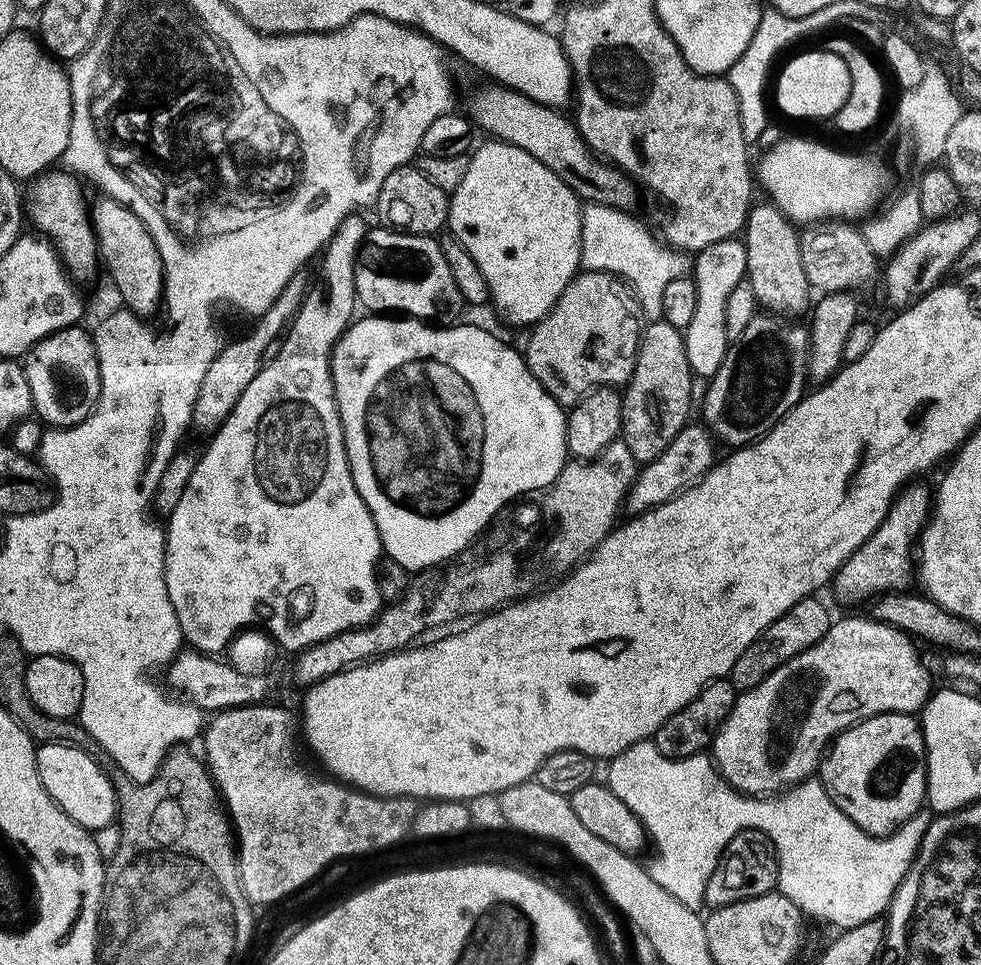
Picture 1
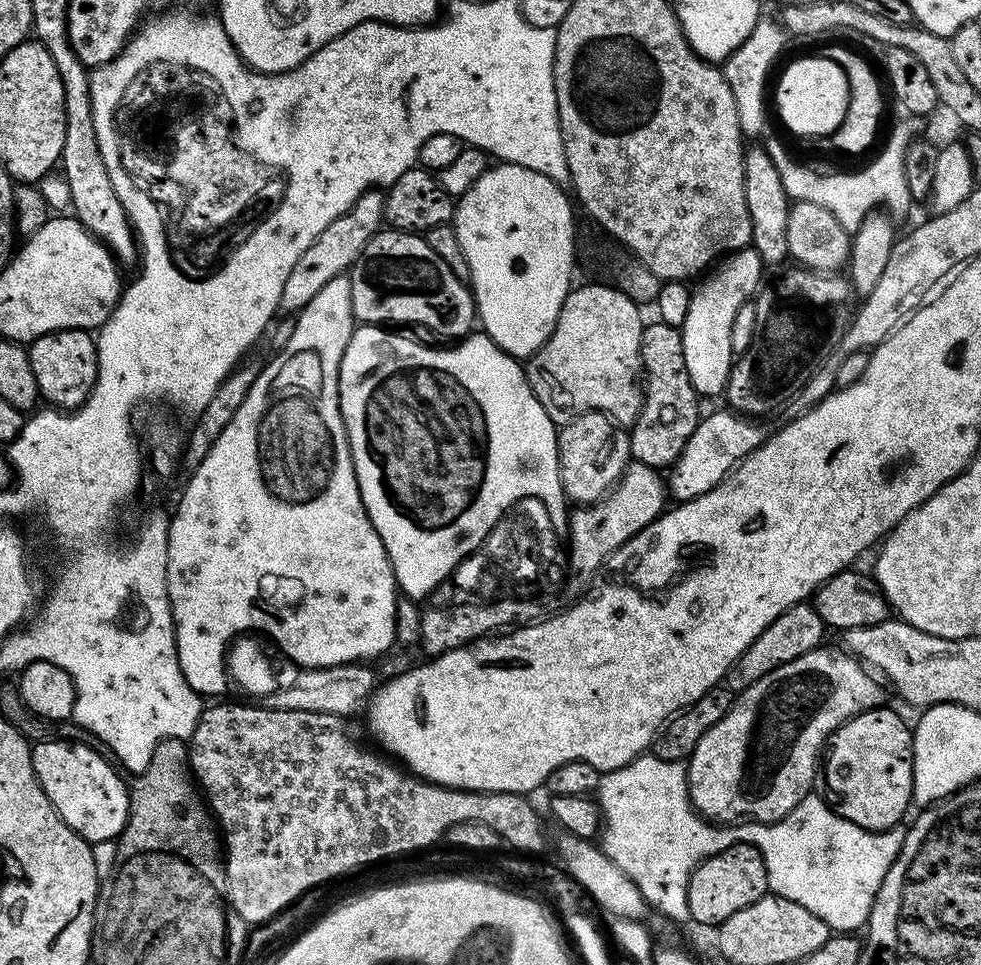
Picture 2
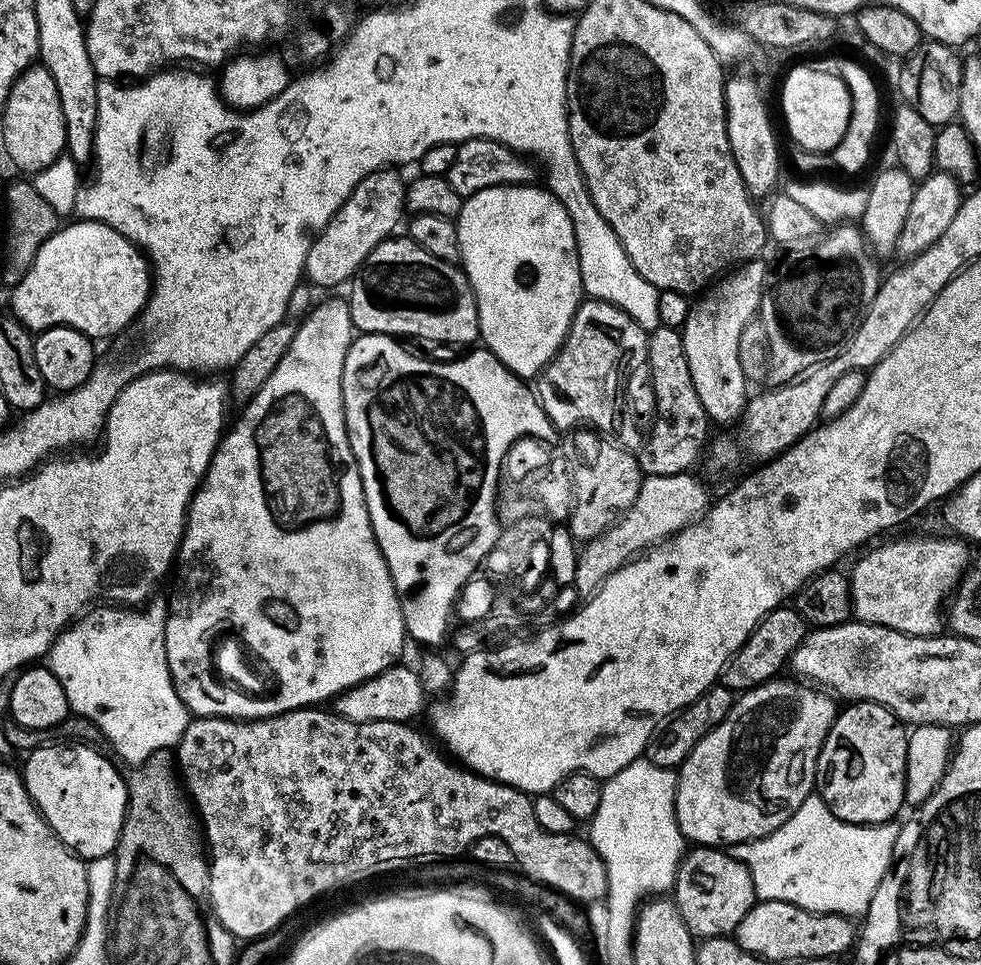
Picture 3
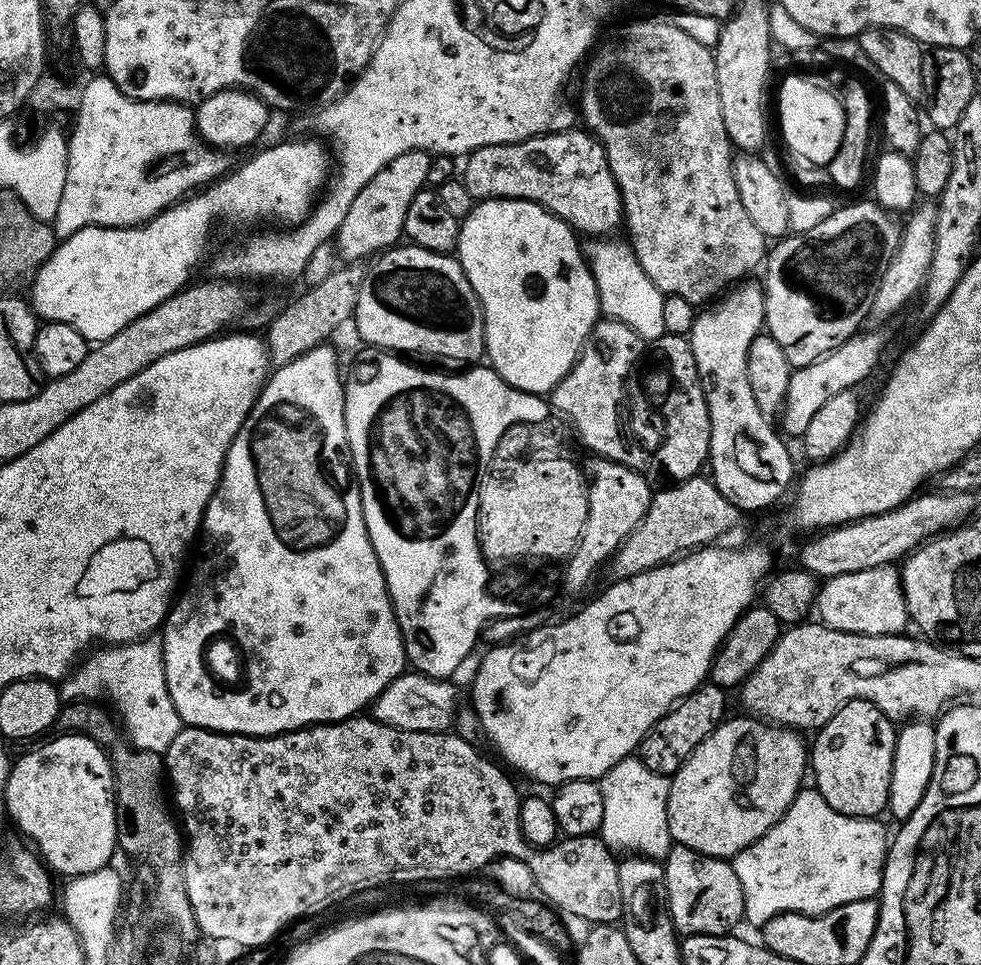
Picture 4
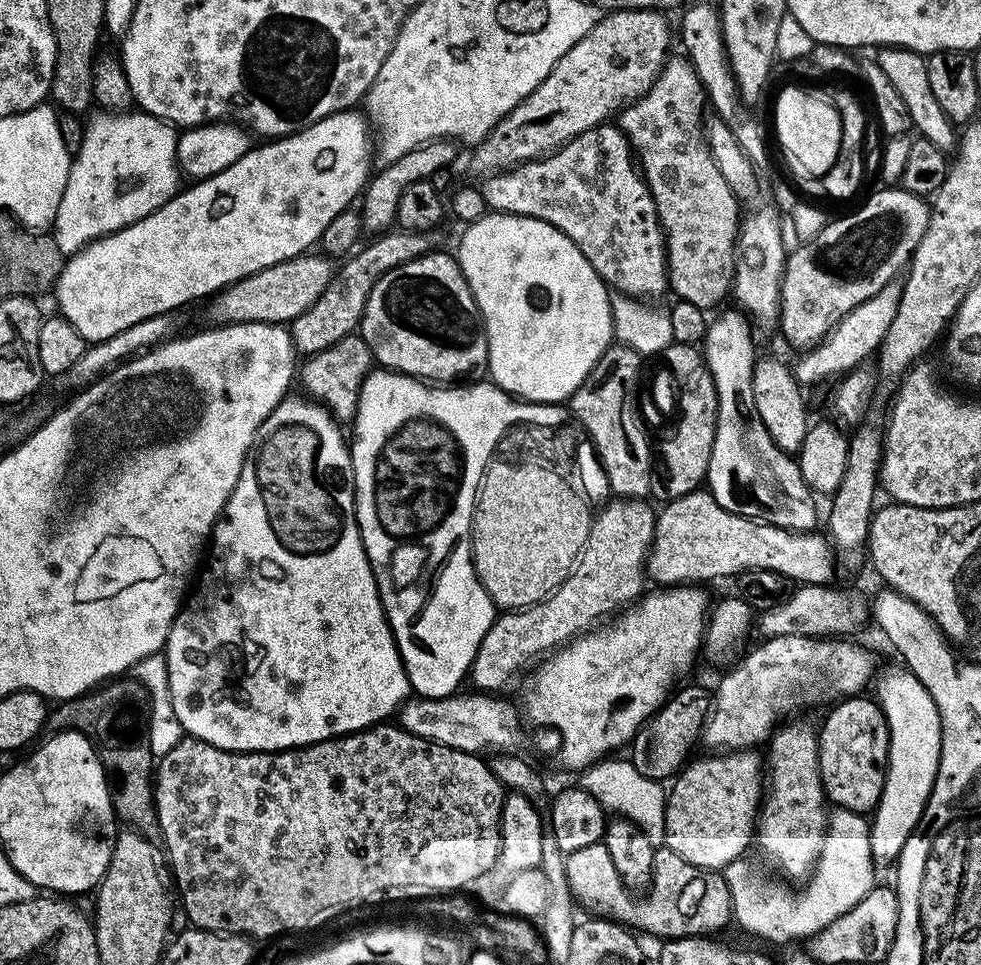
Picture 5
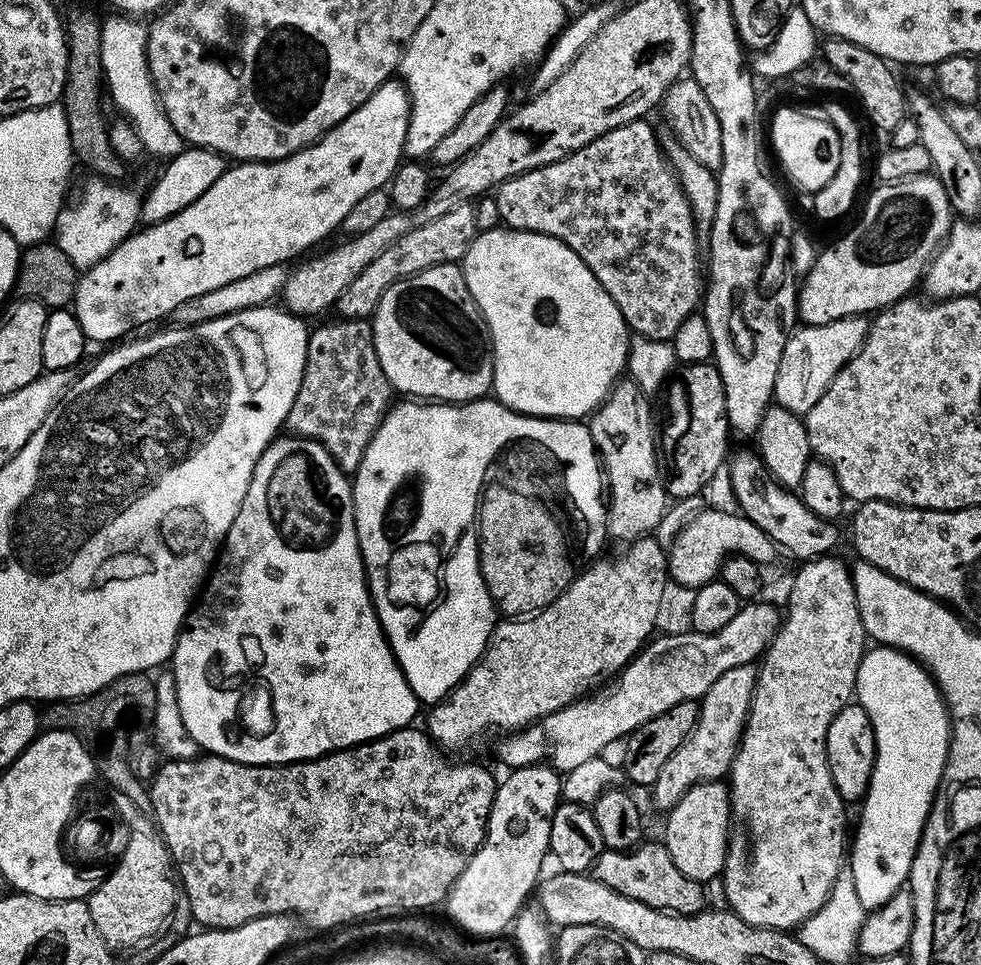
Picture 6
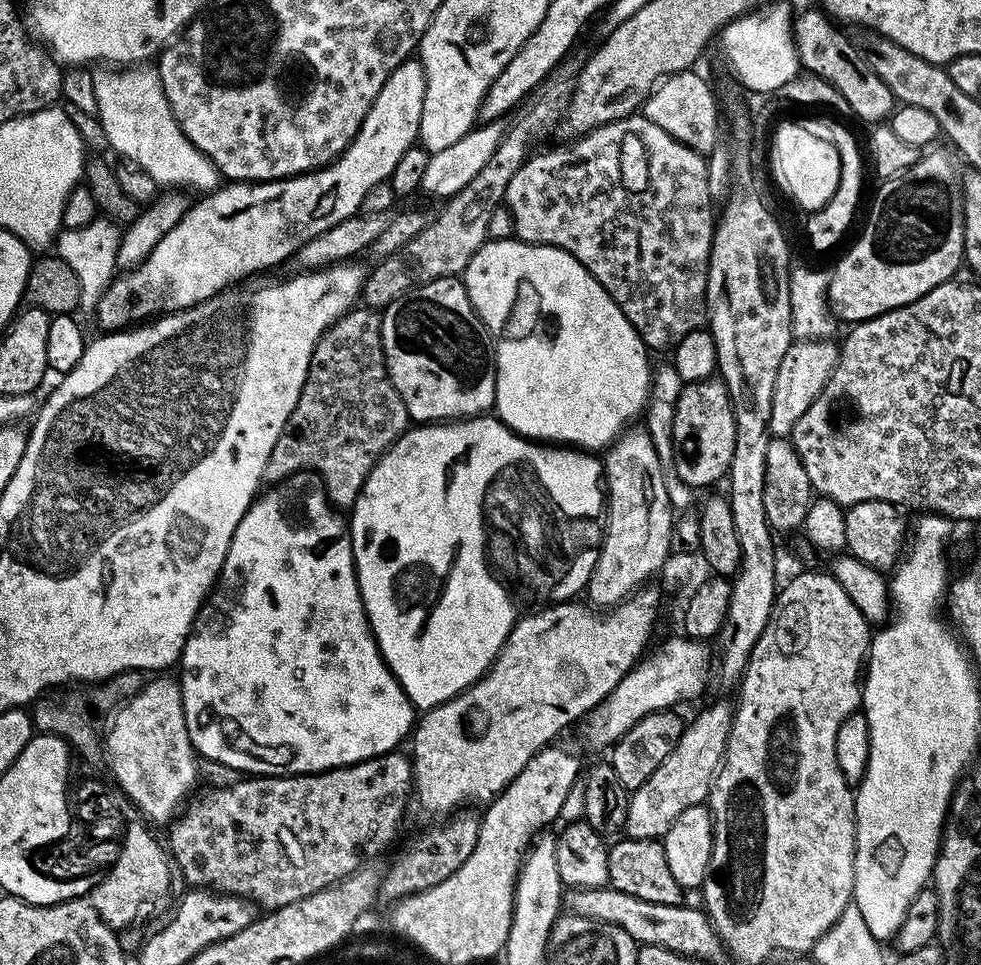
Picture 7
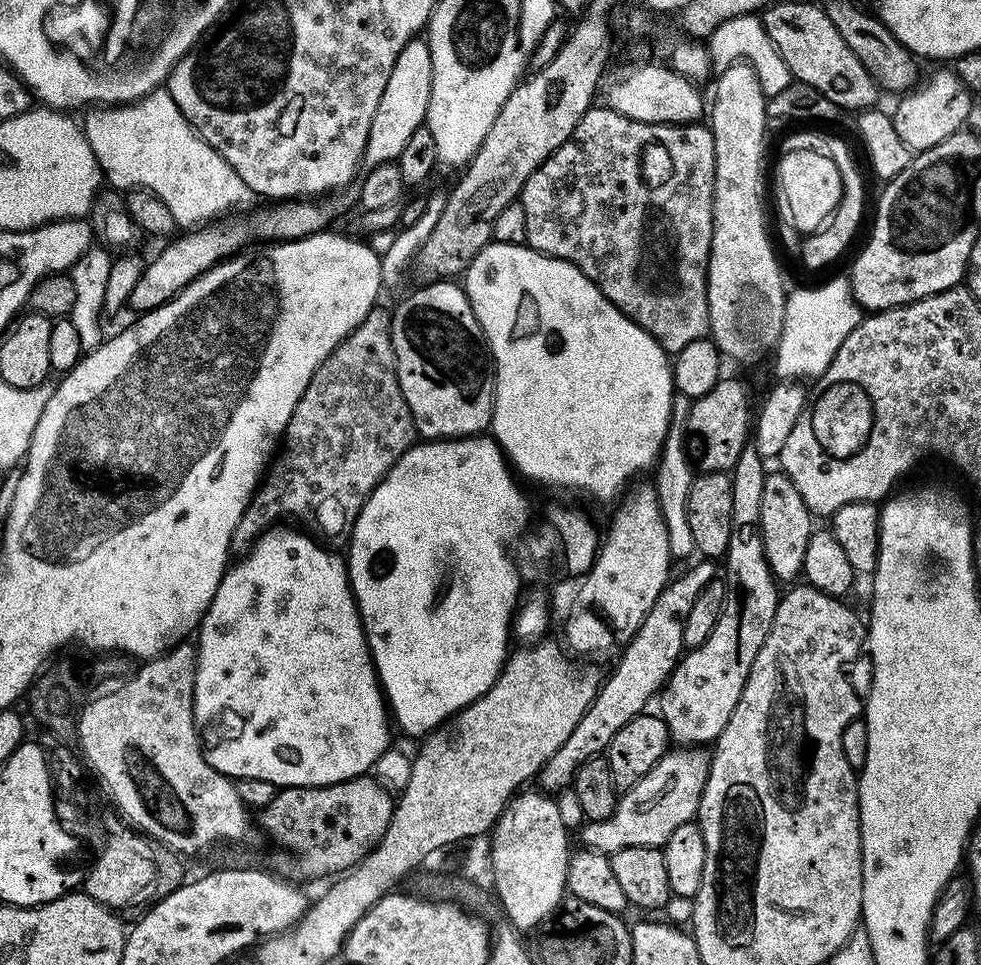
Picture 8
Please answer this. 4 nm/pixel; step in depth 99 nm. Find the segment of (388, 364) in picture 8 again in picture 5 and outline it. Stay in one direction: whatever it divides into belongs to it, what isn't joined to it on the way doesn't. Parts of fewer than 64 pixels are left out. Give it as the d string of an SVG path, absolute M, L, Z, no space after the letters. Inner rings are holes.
M353 334L346 338L338 338L334 346L326 346L326 350L318 350L313 356L307 357L299 365L298 384L305 388L303 391L311 399L324 405L337 421L351 421L356 414L356 400L360 397L364 377L373 371L373 368L370 346L366 346L359 334Z

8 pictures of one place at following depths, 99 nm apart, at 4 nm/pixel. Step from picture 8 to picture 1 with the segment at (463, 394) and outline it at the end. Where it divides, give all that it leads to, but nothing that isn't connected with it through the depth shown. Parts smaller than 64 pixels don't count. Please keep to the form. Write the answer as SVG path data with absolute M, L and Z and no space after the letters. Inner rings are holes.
M376 226L364 237L360 252L356 256L354 270L356 299L368 307L372 314L403 314L408 318L431 321L431 316L444 316L447 312L456 312L465 307L462 294L450 274L450 265L440 249L439 239L430 236L411 236L405 232L393 232L392 229Z

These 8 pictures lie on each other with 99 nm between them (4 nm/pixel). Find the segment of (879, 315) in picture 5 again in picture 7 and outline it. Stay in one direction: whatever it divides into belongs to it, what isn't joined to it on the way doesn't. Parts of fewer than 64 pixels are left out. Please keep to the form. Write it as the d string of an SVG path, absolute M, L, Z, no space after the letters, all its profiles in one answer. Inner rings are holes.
M831 339L796 340L790 350L786 350L786 358L782 358L782 366L778 366L778 378L774 378L774 406L770 410L769 433L776 438L791 437L794 426L806 410L822 394L830 374L840 357L839 347Z

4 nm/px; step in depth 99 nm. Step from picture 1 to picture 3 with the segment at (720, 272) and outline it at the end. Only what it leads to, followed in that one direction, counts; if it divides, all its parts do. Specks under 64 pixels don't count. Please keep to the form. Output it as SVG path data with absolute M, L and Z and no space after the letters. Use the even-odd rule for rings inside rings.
M760 258L749 260L739 265L735 270L729 271L719 282L713 283L699 297L701 300L697 304L695 301L691 305L688 320L684 323L682 329L684 345L686 346L686 362L690 362L690 378L694 378L694 390L698 390L702 410L706 410L709 421L713 425L728 424L731 420L732 423L737 421L748 402L750 384L749 381L744 379L742 365L738 363L738 338L742 338L743 328L751 320L757 319L760 311L760 299L764 293L764 282L770 271L769 265L764 265L762 261L763 259Z

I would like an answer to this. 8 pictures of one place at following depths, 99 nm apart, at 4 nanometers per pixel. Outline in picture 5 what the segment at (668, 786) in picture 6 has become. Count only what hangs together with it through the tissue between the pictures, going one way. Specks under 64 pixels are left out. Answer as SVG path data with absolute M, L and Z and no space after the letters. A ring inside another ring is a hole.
M769 636L749 656L741 655L714 688L712 711L702 733L702 744L708 747L705 749L755 749L771 737L787 717L784 715L794 711L803 696L821 696L836 702L857 695L868 683L869 687L874 680L872 671L876 660L870 649L850 641L848 638Z

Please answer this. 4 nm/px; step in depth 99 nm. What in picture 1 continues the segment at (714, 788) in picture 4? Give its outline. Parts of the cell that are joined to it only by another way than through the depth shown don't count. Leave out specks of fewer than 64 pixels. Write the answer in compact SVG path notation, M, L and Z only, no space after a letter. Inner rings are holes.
M864 616L837 619L822 642L778 666L778 670L758 682L754 690L737 695L730 714L721 722L710 745L712 762L731 788L745 796L763 798L779 794L809 779L819 769L829 743L859 720L887 712L916 714L928 703L934 685L916 649L917 641L907 632Z

